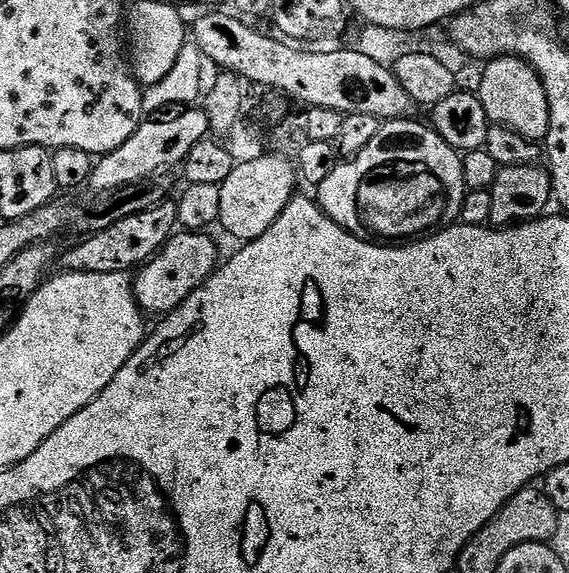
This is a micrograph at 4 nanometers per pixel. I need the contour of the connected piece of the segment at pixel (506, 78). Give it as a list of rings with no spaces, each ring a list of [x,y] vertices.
[[[493,57],[483,66],[484,74],[480,77],[480,89],[478,96],[482,107],[486,107],[486,115],[492,125],[501,125],[518,135],[522,135],[527,141],[544,143],[548,140],[550,131],[550,103],[546,99],[546,87],[542,87],[542,79],[524,61],[514,57]]]

